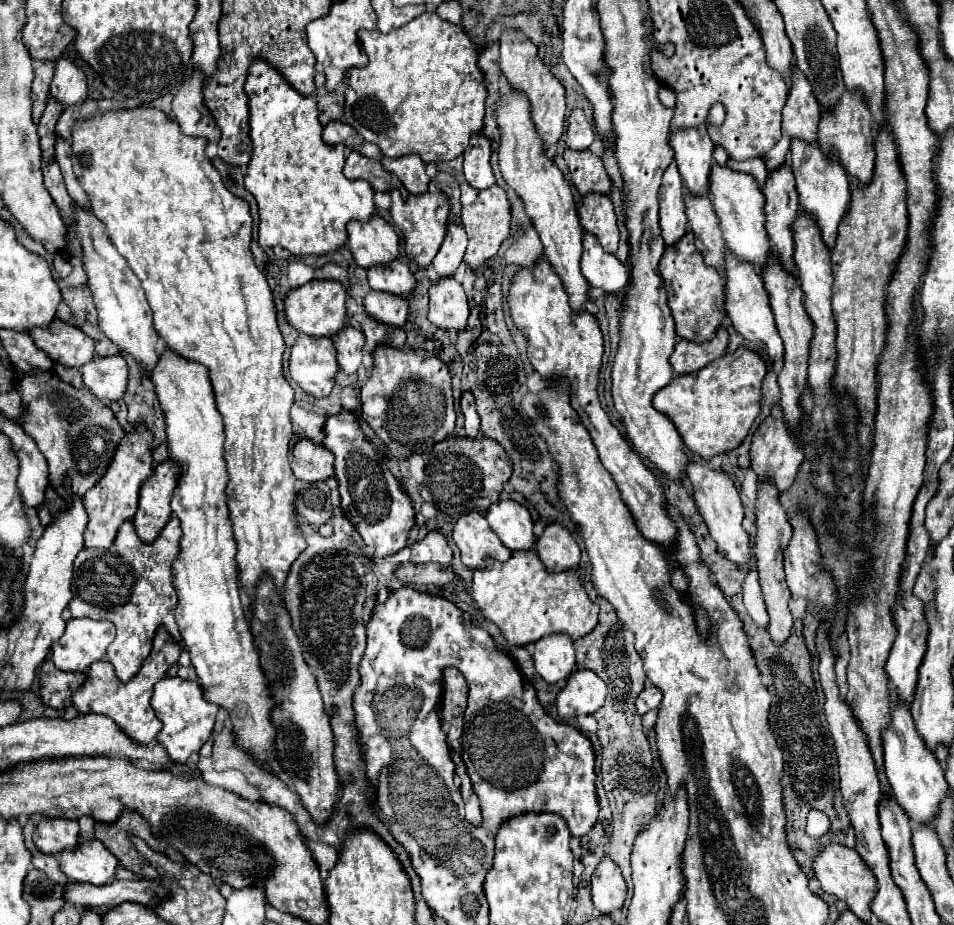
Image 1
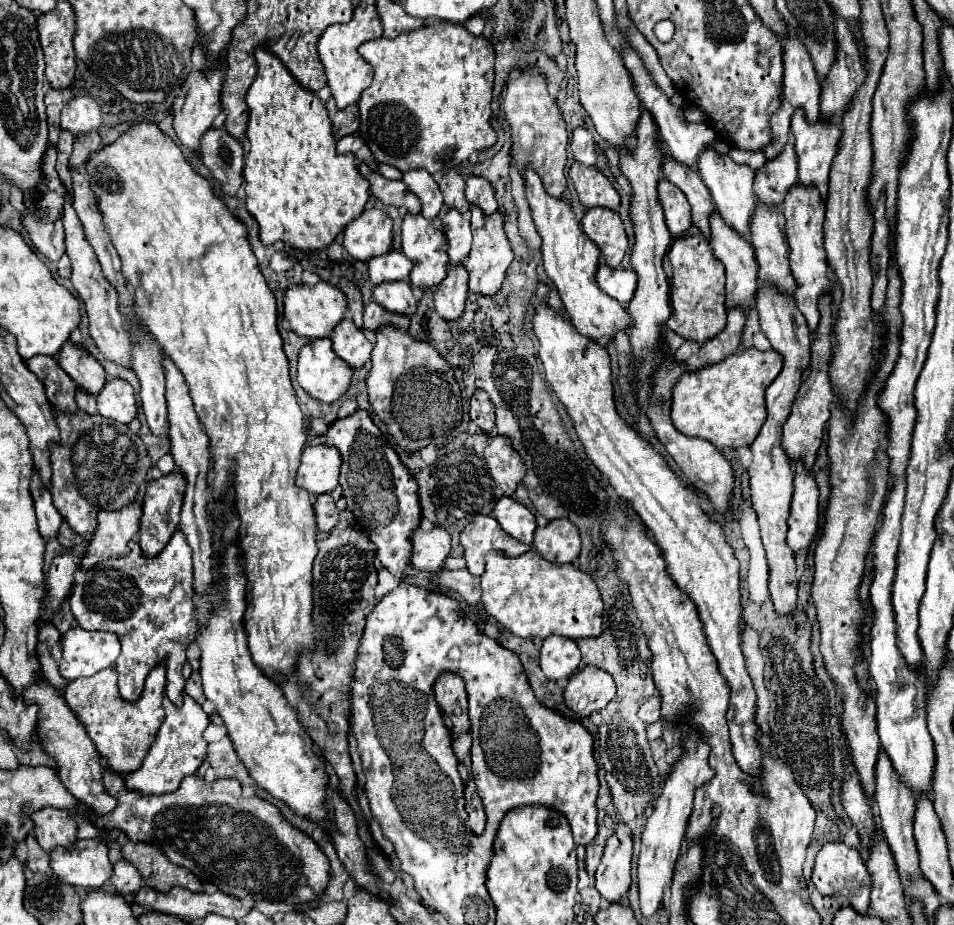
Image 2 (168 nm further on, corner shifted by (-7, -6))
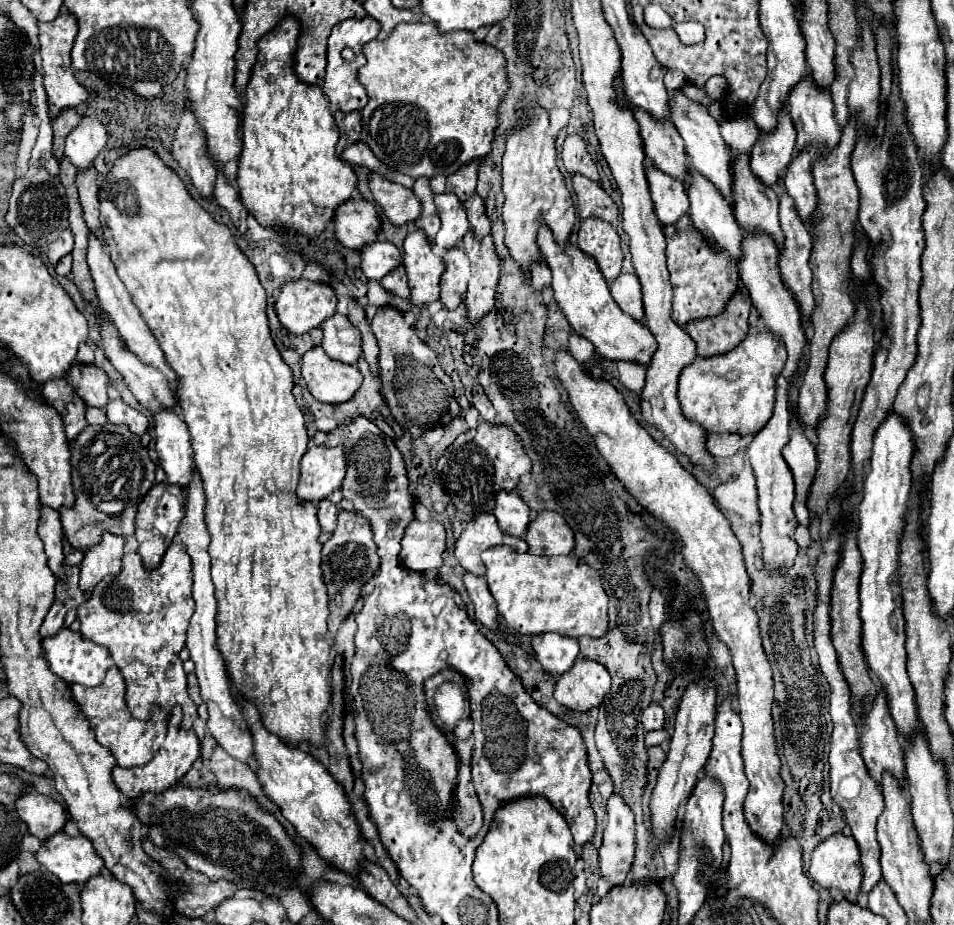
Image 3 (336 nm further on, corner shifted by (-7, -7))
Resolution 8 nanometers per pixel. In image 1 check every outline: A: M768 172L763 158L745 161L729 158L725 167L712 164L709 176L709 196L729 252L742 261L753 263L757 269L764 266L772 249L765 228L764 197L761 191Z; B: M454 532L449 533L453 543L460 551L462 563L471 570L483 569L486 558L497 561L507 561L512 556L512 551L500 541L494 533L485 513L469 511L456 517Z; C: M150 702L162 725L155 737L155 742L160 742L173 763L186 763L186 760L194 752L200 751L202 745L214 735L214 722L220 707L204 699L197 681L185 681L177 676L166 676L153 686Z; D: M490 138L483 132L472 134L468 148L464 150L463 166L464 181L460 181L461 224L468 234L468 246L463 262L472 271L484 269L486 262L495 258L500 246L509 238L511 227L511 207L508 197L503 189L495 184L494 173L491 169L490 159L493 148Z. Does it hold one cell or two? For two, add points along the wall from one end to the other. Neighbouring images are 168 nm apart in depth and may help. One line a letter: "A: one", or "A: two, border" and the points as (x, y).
A: two, border (726, 166), (734, 170), (750, 173), (761, 185)
B: one
C: one
D: two, border (464, 181), (467, 181), (478, 191), (494, 184)

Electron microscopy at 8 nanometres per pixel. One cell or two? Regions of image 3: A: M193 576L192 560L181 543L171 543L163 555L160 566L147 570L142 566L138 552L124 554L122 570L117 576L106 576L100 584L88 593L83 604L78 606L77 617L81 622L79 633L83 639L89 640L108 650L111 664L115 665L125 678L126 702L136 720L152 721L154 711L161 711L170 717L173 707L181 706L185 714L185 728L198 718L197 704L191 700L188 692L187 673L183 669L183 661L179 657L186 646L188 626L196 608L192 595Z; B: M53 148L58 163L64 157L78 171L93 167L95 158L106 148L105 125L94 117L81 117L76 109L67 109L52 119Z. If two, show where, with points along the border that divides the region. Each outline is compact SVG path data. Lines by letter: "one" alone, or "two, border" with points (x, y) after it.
A: one
B: two, border (82, 117), (79, 123), (66, 136), (63, 148), (64, 156)

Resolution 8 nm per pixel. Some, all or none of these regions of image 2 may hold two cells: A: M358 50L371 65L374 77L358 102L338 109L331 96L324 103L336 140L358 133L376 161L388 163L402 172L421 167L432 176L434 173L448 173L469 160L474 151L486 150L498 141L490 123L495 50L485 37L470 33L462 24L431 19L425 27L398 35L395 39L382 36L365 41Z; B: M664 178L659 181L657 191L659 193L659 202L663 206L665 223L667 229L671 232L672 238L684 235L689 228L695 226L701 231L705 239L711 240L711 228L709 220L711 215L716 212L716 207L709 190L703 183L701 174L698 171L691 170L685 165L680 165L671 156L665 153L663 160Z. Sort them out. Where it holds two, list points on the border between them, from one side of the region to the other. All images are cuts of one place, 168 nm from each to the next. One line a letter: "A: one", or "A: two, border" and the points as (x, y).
A: two, border (356, 103), (359, 121), (357, 132)
B: two, border (664, 178), (673, 183), (682, 192), (690, 205), (692, 225)

